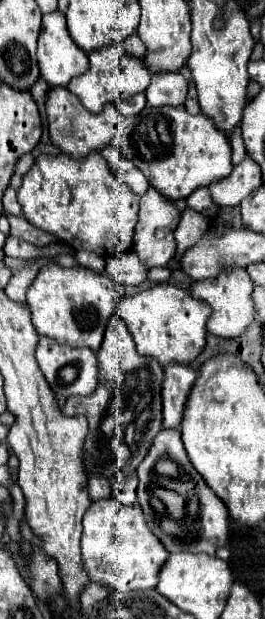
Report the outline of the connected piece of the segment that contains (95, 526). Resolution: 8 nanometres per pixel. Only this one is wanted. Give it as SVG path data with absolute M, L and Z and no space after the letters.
M112 497L104 501L92 501L82 519L82 561L92 581L110 585L118 591L154 589L158 585L158 573L166 563L166 557L168 551L146 527L140 507L120 505Z

